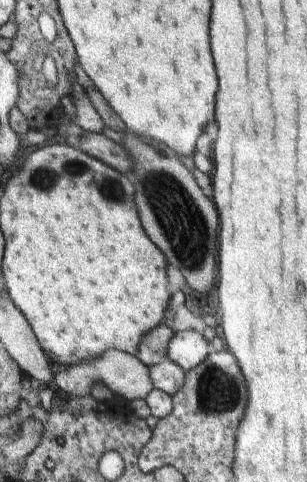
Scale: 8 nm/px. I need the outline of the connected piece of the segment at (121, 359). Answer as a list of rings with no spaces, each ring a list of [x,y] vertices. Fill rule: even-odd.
[[[107,350],[95,360],[87,360],[85,364],[67,366],[67,368],[59,370],[51,382],[51,388],[55,388],[57,392],[63,392],[63,394],[69,394],[69,396],[85,396],[85,394],[89,394],[93,384],[105,384],[117,398],[121,396],[127,402],[137,400],[137,398],[145,400],[145,396],[153,390],[147,366],[143,362],[139,362],[135,356],[129,356],[119,350]]]

